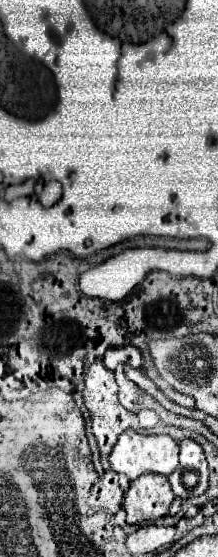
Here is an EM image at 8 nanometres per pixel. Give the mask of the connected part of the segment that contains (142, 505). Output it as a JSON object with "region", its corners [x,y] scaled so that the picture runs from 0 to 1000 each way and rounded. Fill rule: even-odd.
{"region":[[[638,855],[601,865],[601,876],[564,894],[583,941],[656,941],[766,926],[794,894],[766,855]]]}

